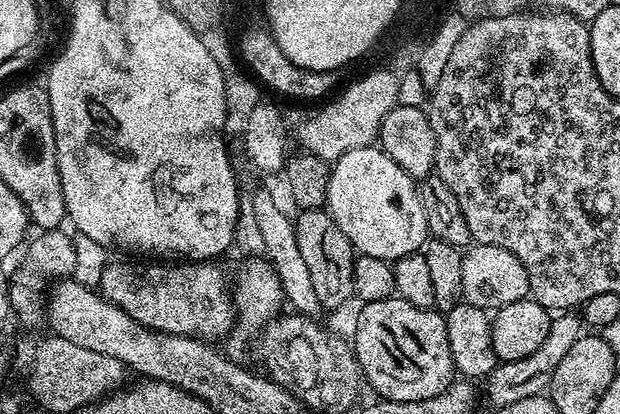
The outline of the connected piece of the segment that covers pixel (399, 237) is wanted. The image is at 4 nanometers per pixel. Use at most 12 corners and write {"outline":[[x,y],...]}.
{"outline":[[376,145],[331,164],[326,207],[361,255],[429,238],[417,184]]}

